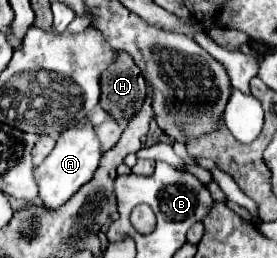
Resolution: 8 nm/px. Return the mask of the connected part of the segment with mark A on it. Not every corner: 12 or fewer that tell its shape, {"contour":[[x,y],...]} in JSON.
{"contour":[[92,126],[60,134],[34,170],[46,210],[58,210],[96,172]]}

